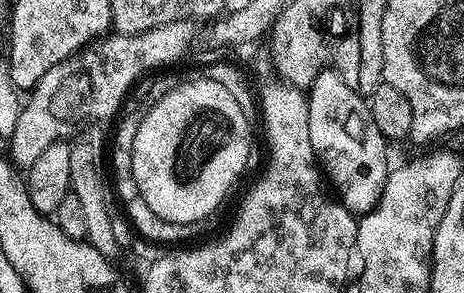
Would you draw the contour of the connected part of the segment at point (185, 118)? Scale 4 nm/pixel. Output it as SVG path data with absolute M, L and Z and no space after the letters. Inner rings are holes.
M200 76L194 82L185 82L167 91L142 116L133 134L131 169L143 200L147 200L147 208L168 222L204 223L205 217L228 196L229 189L236 184L237 177L249 162L249 130L251 123L243 116L235 97L215 80Z

